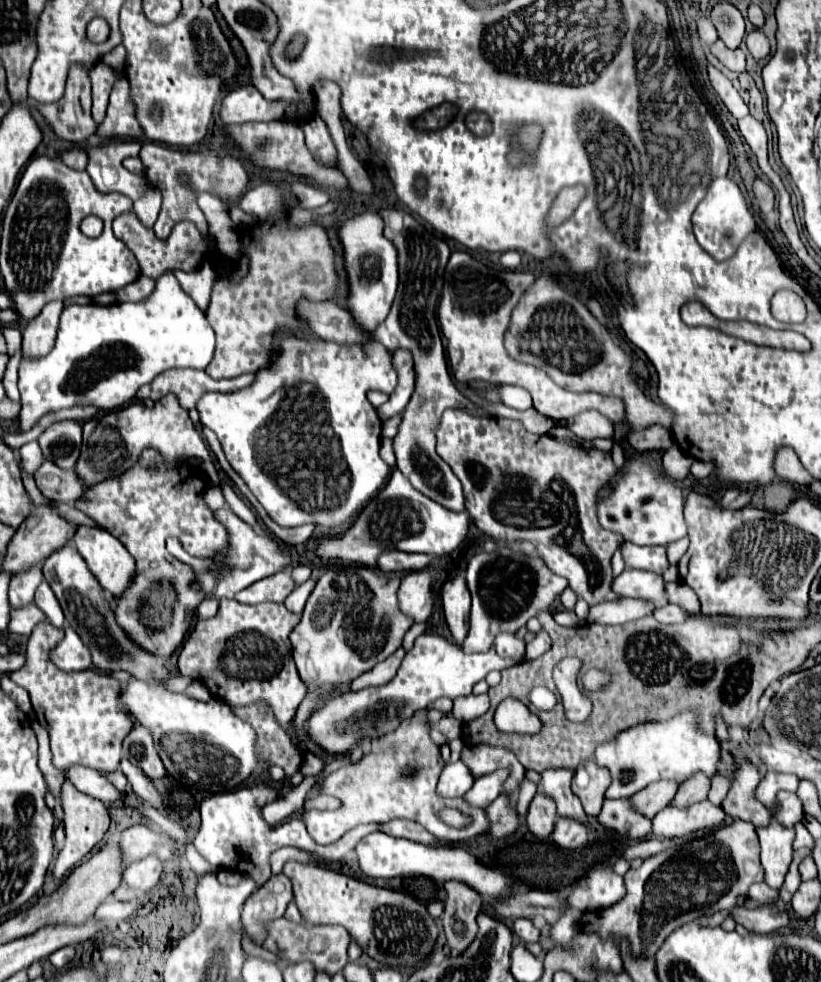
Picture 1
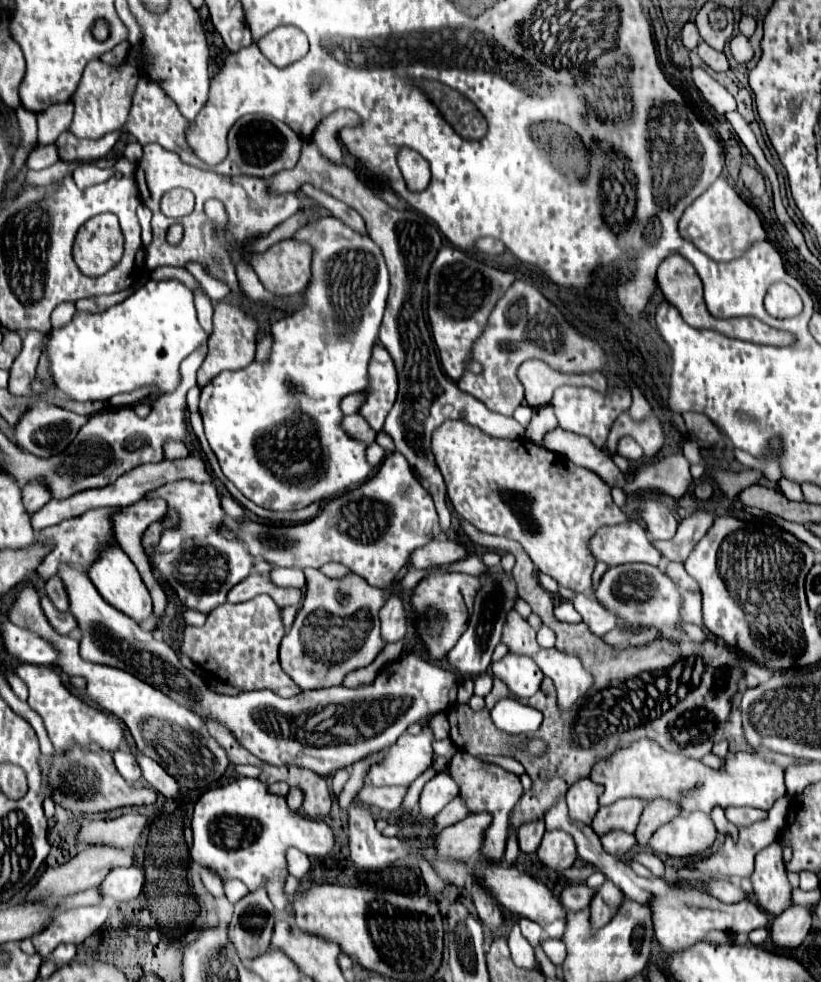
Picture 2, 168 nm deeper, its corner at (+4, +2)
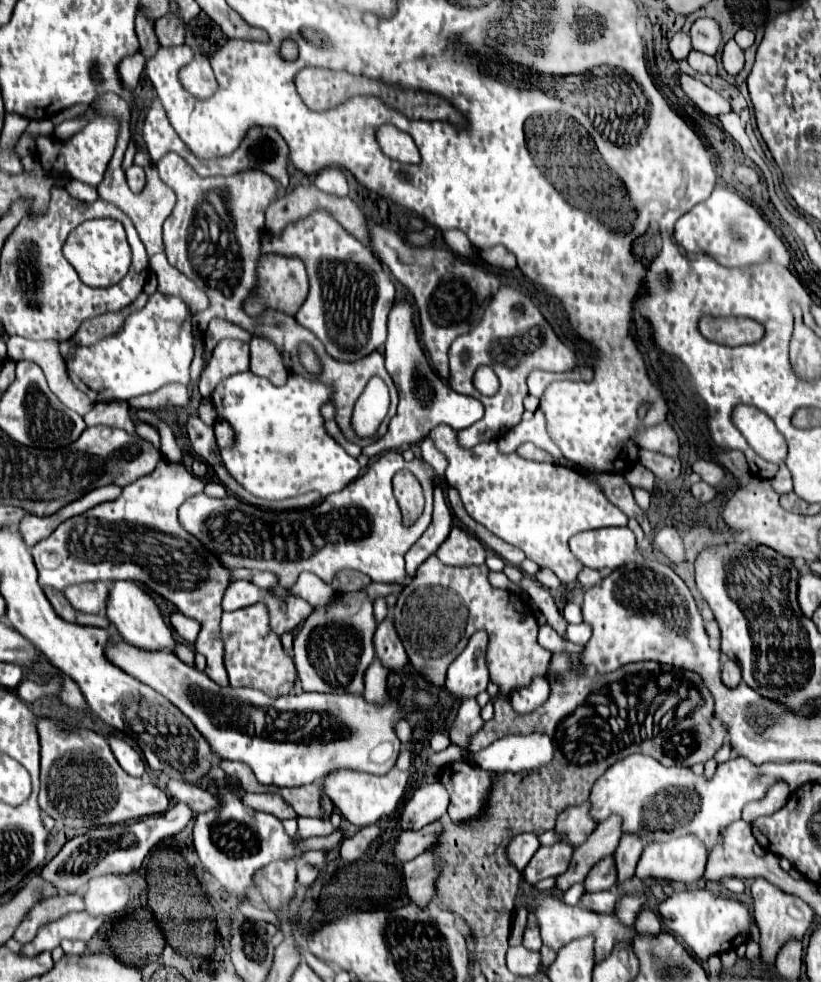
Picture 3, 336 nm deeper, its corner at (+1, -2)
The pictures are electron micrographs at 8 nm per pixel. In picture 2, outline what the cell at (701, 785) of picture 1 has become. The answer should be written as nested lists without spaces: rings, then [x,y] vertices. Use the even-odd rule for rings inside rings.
[[[654,799],[646,805],[644,813],[642,813],[642,821],[636,829],[636,837],[640,845],[648,843],[648,837],[666,821],[674,819],[676,815],[680,815],[680,805],[670,801],[670,799]]]

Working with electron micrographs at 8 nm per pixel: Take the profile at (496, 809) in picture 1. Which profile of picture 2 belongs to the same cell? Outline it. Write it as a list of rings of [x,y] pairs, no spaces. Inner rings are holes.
[[[488,811],[472,813],[466,819],[446,827],[436,837],[436,849],[442,857],[462,857],[462,861],[470,861],[476,857],[484,843],[484,833],[492,823],[492,815]]]

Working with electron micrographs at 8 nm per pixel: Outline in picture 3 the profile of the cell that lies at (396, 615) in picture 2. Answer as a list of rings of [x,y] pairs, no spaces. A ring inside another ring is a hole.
[[[385,619],[383,623],[377,625],[375,637],[373,637],[373,645],[375,645],[377,659],[381,661],[381,665],[385,669],[389,669],[389,671],[401,671],[409,663],[407,653],[403,649],[403,643],[397,637],[391,619]]]

